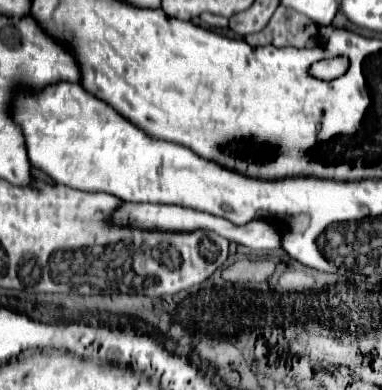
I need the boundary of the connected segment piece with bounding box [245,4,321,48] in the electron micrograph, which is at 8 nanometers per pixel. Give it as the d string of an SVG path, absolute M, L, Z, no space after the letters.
M279 4L269 24L261 32L247 34L245 42L253 48L267 44L277 48L283 46L305 48L305 46L317 46L321 40L317 38L315 22L311 22L305 14L299 14L297 10L287 10L287 6Z

